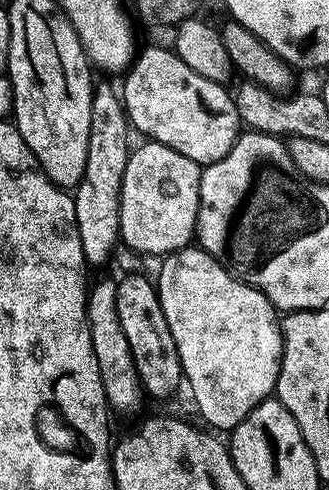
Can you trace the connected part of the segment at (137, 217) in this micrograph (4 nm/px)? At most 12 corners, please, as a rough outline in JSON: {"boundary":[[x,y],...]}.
{"boundary":[[131,151],[118,230],[150,256],[195,239],[202,168]]}

